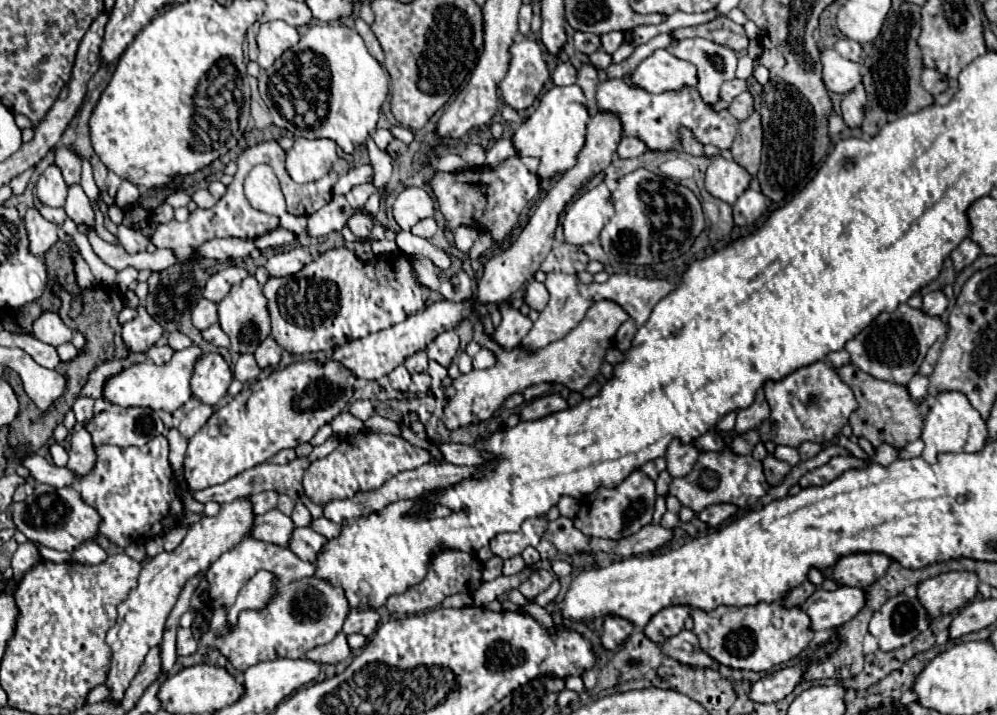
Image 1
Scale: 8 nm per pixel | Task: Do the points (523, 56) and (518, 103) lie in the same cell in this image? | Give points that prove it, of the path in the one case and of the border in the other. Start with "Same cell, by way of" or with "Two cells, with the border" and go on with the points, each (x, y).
Same cell, by way of (506, 82)

